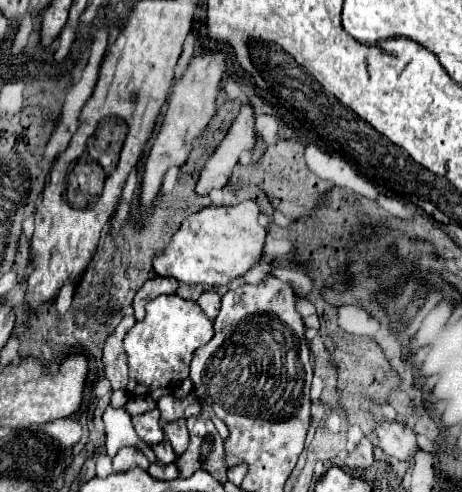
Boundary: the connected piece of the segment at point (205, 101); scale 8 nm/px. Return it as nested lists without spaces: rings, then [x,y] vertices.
[[[216,52],[216,54],[200,54],[200,56],[194,56],[186,68],[186,72],[182,74],[180,82],[174,84],[172,88],[172,96],[170,96],[170,102],[168,102],[168,110],[164,114],[164,122],[162,122],[162,128],[150,148],[150,154],[148,154],[148,160],[146,160],[146,166],[144,166],[144,174],[142,174],[142,186],[140,186],[140,212],[146,212],[152,208],[154,200],[158,198],[160,194],[160,188],[162,188],[162,180],[164,180],[164,174],[168,172],[170,166],[182,166],[192,148],[194,148],[194,142],[202,136],[204,128],[208,126],[208,122],[212,120],[214,116],[214,102],[216,102],[216,90],[220,86],[220,78],[224,74],[224,52]]]

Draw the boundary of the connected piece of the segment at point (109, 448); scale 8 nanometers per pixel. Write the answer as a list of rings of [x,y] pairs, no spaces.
[[[108,406],[104,412],[104,426],[106,426],[106,452],[108,452],[108,456],[114,456],[116,450],[120,450],[124,446],[134,446],[146,454],[150,463],[156,461],[151,447],[146,446],[138,438],[138,434],[134,432],[132,422],[130,422],[130,414],[124,406],[122,408]]]

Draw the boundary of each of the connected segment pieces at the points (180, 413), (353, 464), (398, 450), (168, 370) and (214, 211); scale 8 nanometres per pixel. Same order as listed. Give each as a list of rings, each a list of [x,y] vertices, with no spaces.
[[[166,394],[158,400],[158,408],[162,412],[162,422],[174,422],[180,418],[190,418],[190,416],[200,416],[202,406],[194,396],[188,396],[184,400],[176,400],[172,394]]]
[[[362,438],[358,448],[348,454],[346,466],[350,470],[368,470],[374,464],[374,442],[370,438]]]
[[[384,422],[376,426],[376,436],[380,448],[396,460],[412,460],[420,450],[416,432],[400,422]]]
[[[178,294],[158,296],[146,306],[146,318],[136,322],[124,336],[124,352],[128,356],[130,380],[128,396],[146,396],[158,388],[170,388],[188,378],[192,352],[204,346],[214,336],[212,322],[194,300],[184,300]]]
[[[244,200],[234,206],[206,206],[190,214],[180,230],[172,236],[168,248],[154,258],[158,276],[176,278],[184,284],[228,284],[244,276],[264,254],[268,230],[258,224],[260,206],[254,200]]]

